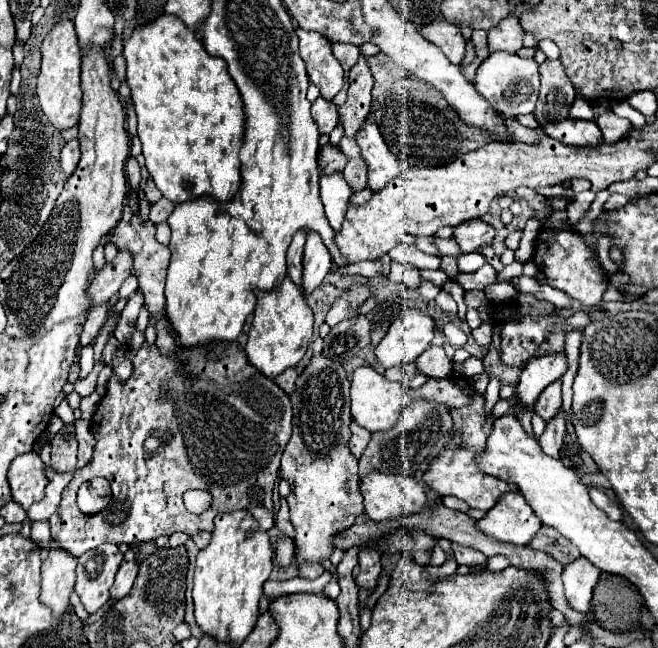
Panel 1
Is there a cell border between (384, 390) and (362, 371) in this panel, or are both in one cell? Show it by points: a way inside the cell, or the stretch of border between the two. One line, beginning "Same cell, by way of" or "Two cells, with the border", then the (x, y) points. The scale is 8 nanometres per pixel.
Same cell, by way of (375, 378)

